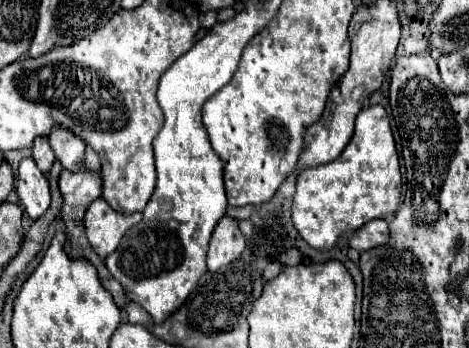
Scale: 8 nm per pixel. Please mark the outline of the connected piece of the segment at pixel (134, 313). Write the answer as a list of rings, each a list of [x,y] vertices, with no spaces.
[[[130,303],[130,307],[126,307],[126,313],[128,313],[128,321],[130,321],[130,323],[140,323],[140,325],[144,325],[144,327],[154,325],[154,323],[152,323],[152,317],[150,317],[142,307],[138,307],[136,303]]]

